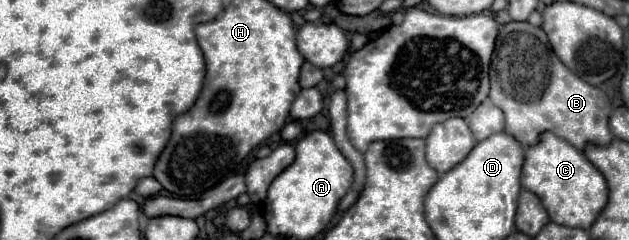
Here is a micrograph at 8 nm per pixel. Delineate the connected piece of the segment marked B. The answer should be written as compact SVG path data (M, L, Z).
M510 21L500 27L490 61L492 87L488 97L502 109L506 133L522 147L534 145L542 131L552 131L580 151L586 143L608 145L612 139L608 129L608 117L612 113L608 99L600 99L600 91L568 71L550 49L544 31L528 21Z

